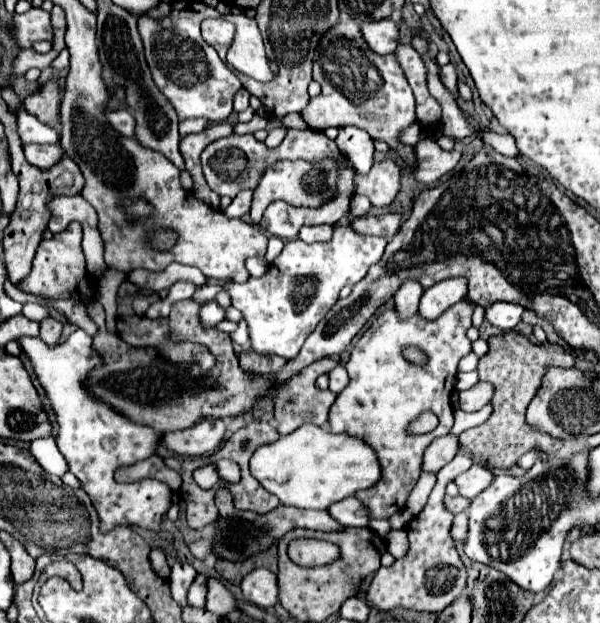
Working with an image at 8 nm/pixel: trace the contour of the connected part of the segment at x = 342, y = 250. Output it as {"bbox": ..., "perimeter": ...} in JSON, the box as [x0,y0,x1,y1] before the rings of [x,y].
{"bbox":[221,224,385,360],"perimeter":[[[341,224],[333,226],[333,236],[327,242],[305,244],[299,238],[289,240],[261,278],[251,276],[243,284],[223,282],[221,286],[231,296],[231,304],[249,324],[251,348],[287,360],[295,358],[305,338],[337,302],[341,288],[357,284],[367,274],[369,266],[381,260],[385,244],[385,238],[355,234],[349,224]]]}

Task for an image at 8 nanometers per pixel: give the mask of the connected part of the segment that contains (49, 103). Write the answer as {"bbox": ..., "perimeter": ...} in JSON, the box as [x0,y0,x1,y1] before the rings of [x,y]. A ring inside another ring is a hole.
{"bbox":[23,80,61,130],"perimeter":[[[49,80],[37,94],[29,96],[23,104],[29,114],[37,116],[41,122],[59,130],[59,98],[61,92],[57,82]]]}

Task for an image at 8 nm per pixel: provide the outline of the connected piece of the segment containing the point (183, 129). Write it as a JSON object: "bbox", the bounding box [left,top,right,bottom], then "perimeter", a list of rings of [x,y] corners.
{"bbox":[179,118,207,138],"perimeter":[[[203,118],[183,120],[183,122],[179,124],[179,134],[181,134],[181,138],[183,138],[183,136],[189,136],[189,134],[197,134],[197,132],[201,132],[205,126],[207,126],[207,120],[203,120]]]}

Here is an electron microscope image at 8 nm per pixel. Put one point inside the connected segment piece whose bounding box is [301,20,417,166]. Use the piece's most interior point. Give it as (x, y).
(371, 92)

